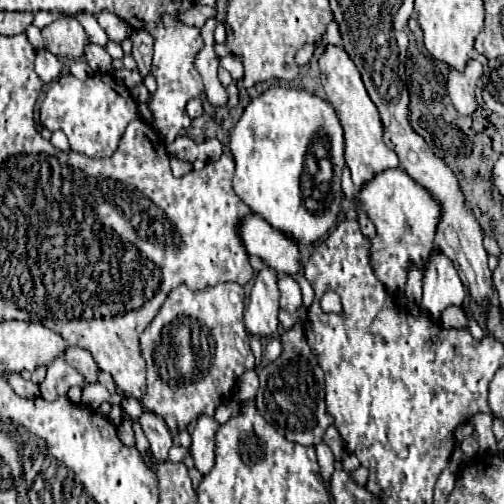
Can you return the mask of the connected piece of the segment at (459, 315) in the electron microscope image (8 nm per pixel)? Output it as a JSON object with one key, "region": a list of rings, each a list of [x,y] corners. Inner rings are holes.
{"region":[[[449,306],[441,312],[439,324],[445,328],[467,328],[467,318],[465,318],[465,312],[461,308]]]}

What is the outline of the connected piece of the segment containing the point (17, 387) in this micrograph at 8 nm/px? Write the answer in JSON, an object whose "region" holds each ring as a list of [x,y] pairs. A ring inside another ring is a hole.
{"region":[[[9,374],[9,376],[7,376],[7,382],[9,382],[9,386],[11,386],[21,398],[35,398],[35,396],[39,396],[39,386],[33,384],[31,380],[29,380],[29,382],[23,380],[19,374]]]}

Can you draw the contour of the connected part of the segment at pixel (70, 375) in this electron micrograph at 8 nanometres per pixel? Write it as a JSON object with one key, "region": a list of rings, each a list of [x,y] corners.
{"region":[[[57,356],[47,366],[45,382],[41,382],[41,396],[45,400],[55,400],[59,396],[65,396],[71,386],[85,388],[87,380],[83,374],[79,374],[75,368],[71,368],[63,356]]]}

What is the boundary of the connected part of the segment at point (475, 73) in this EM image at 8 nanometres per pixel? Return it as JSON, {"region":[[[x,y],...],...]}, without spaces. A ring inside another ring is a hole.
{"region":[[[469,60],[465,70],[459,72],[455,68],[449,68],[449,78],[447,78],[447,90],[451,96],[453,106],[457,108],[459,114],[473,114],[477,108],[475,100],[475,88],[477,82],[483,74],[483,66],[479,60]]]}

